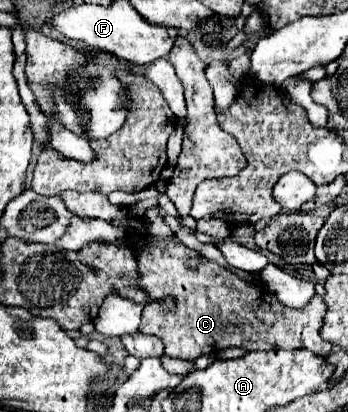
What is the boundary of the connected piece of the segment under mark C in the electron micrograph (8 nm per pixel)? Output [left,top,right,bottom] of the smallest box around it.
[132,238,332,360]

